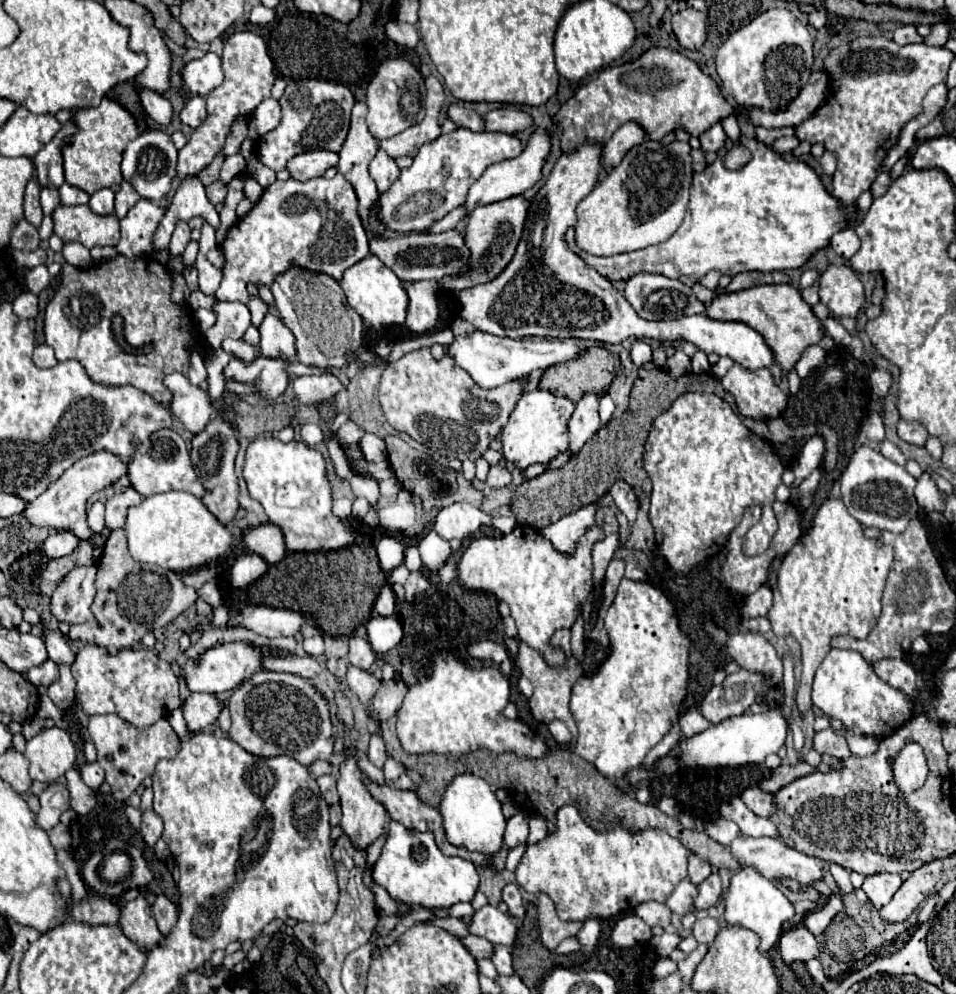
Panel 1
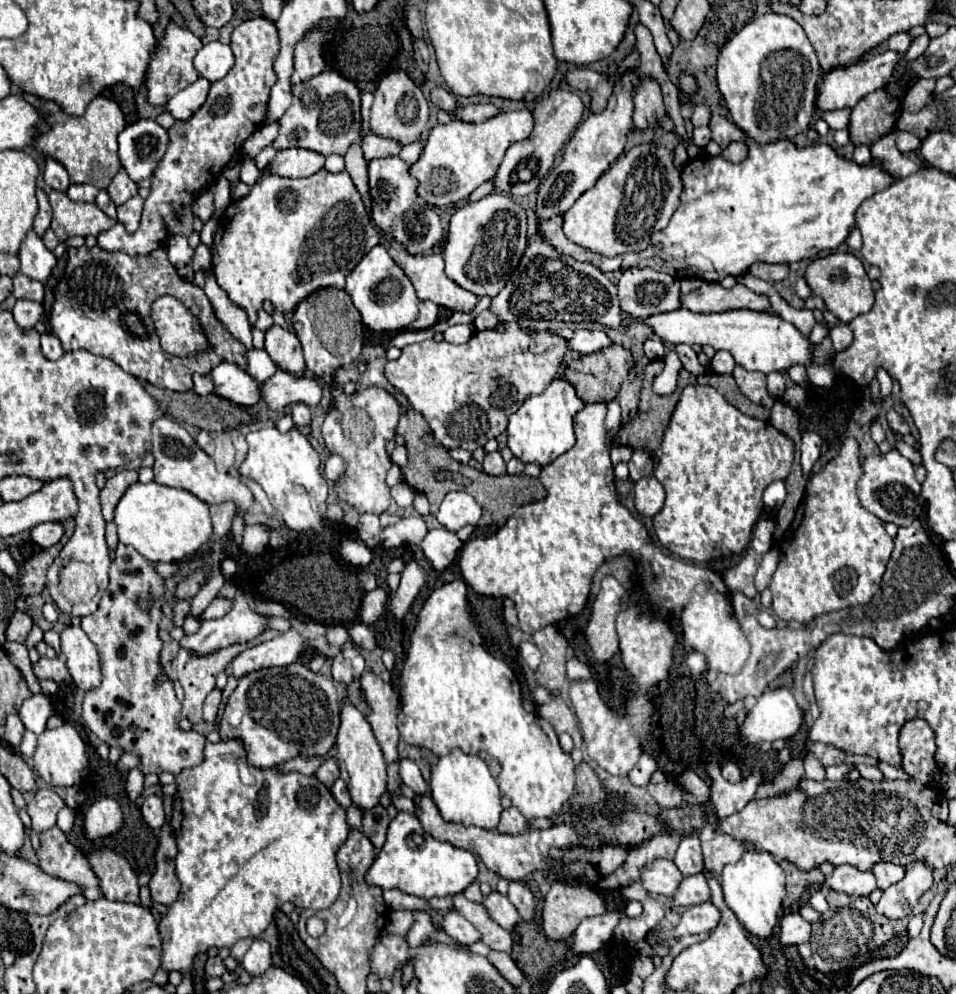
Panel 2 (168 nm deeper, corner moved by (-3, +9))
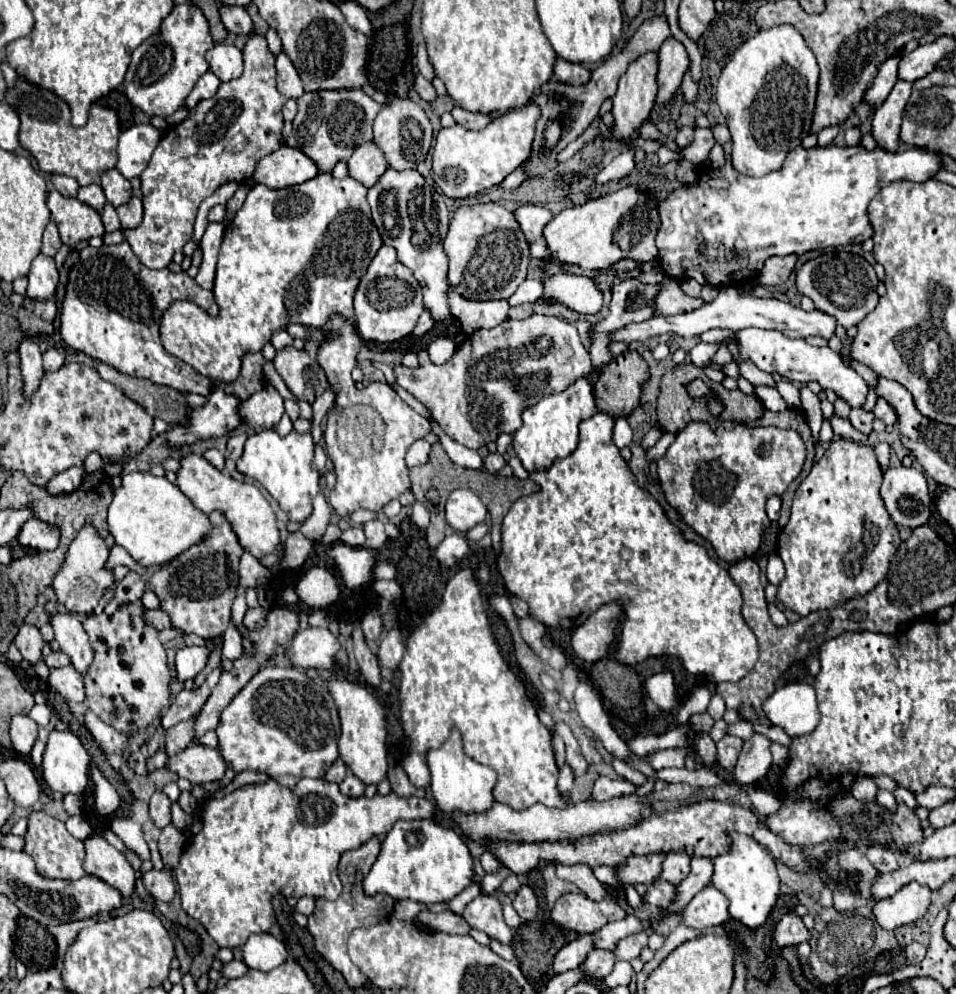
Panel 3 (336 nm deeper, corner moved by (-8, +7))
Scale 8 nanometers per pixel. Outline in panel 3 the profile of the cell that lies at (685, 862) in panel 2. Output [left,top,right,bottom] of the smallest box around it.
[660,852,690,884]

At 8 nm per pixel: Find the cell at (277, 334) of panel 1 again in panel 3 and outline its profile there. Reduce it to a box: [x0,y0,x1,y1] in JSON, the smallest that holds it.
[274,348,330,404]

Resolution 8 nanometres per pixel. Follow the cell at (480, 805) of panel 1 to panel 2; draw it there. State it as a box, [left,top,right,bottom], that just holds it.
[429,750,503,830]

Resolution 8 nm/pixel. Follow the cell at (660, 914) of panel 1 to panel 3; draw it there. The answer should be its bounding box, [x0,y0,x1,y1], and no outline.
[592,914,650,948]

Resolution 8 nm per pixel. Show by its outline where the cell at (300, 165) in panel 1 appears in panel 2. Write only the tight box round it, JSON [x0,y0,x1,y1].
[271,148,325,178]

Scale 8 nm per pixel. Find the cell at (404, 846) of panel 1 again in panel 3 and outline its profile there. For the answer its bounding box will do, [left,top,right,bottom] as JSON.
[364,820,472,906]

